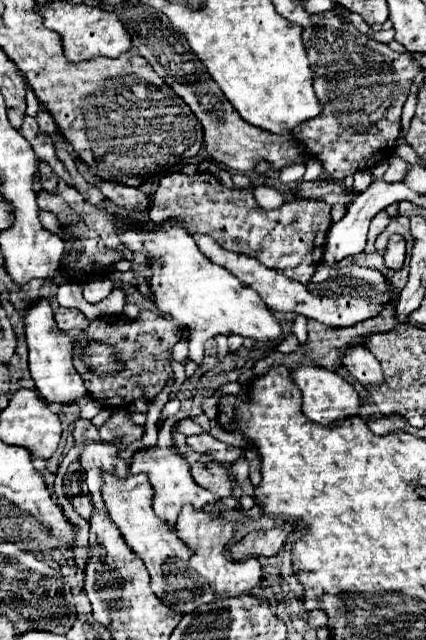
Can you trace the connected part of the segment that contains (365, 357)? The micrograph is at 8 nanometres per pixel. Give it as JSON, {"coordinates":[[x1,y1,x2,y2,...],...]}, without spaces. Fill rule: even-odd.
{"coordinates":[[352,346,344,358,344,366,362,386,378,386,384,380,382,366,364,346]]}

